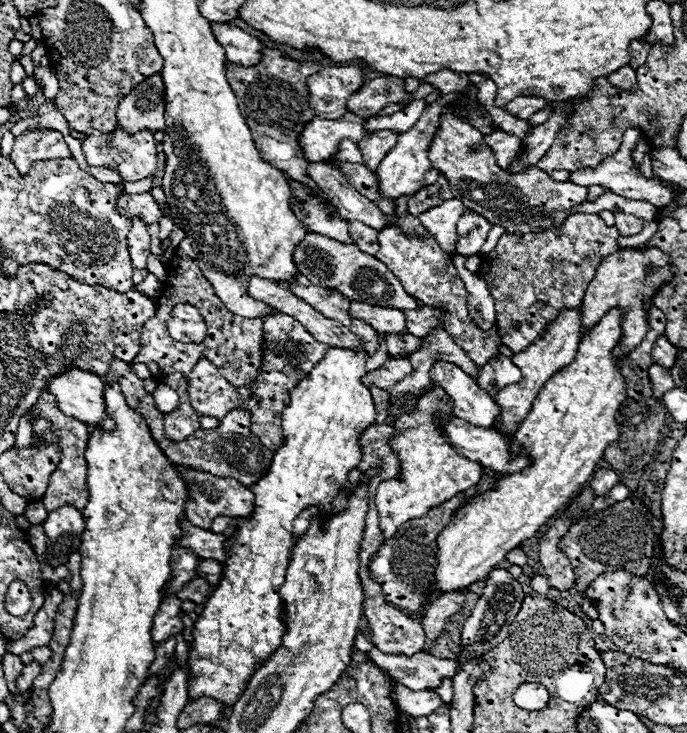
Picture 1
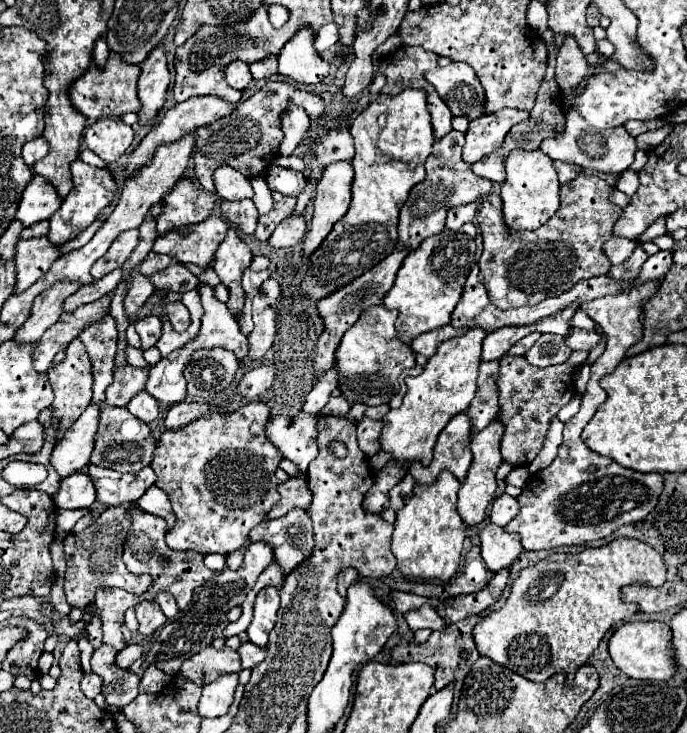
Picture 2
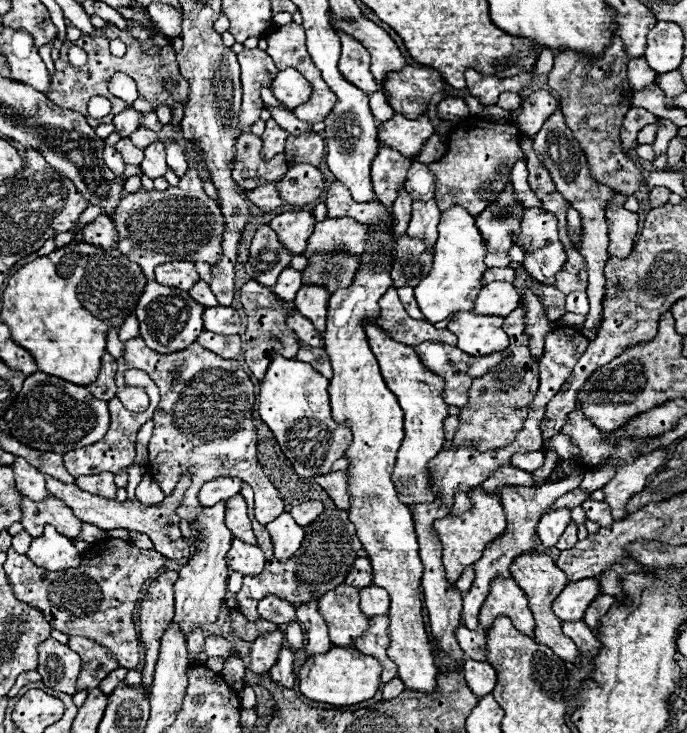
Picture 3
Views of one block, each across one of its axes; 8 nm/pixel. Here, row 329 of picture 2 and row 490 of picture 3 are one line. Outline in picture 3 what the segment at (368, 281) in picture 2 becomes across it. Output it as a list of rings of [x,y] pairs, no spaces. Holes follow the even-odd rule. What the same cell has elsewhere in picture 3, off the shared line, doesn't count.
[[[338,470],[338,472],[330,472],[324,476],[316,476],[316,482],[326,490],[326,494],[334,500],[334,504],[340,510],[348,510],[350,508],[350,494],[348,494],[348,472],[346,470]]]

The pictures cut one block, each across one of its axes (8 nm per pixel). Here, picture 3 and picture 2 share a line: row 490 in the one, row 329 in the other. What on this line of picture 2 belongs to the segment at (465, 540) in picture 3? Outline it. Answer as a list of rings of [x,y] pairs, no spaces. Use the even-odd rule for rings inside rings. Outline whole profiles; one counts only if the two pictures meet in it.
[[[482,328],[466,330],[462,336],[444,340],[438,346],[438,352],[428,358],[428,364],[424,366],[424,372],[414,378],[406,378],[408,392],[404,396],[404,402],[400,408],[390,410],[384,416],[384,430],[380,436],[382,450],[390,452],[394,460],[400,464],[414,464],[416,460],[422,464],[432,462],[434,444],[438,440],[438,434],[448,424],[450,418],[454,418],[458,412],[464,412],[468,404],[472,402],[476,394],[476,378],[478,378],[478,366],[480,366],[480,352],[482,352],[482,340],[488,334]]]

